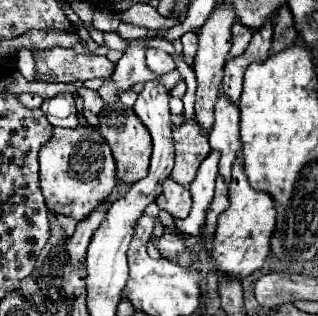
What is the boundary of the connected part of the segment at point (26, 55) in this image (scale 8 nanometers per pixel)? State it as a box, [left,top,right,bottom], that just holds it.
[18,49,34,81]

